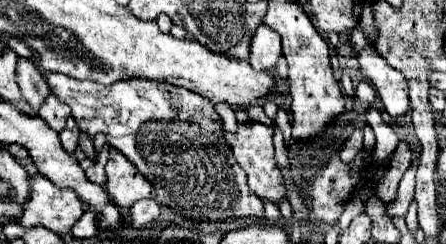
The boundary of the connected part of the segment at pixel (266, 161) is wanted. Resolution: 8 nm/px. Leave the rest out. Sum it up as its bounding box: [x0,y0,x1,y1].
[227,123,285,203]

